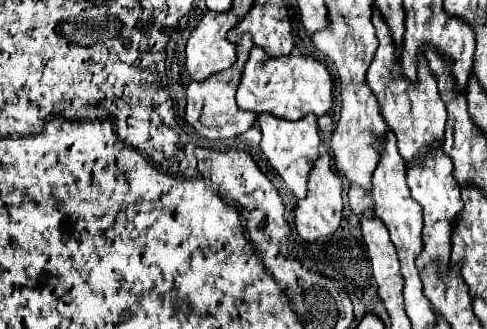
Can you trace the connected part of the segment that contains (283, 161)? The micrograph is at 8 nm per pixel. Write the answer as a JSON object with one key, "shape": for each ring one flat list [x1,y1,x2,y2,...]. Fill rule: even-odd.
{"shape":[[261,113,257,117,263,139,261,139,261,149,265,157,269,159,271,167,281,175,281,179,287,183,287,187,293,191,297,199,303,199,307,195,307,177,311,167,315,165,319,157,319,133,317,133,317,117,315,115,305,115,297,121,287,121,273,117,273,113]]}

